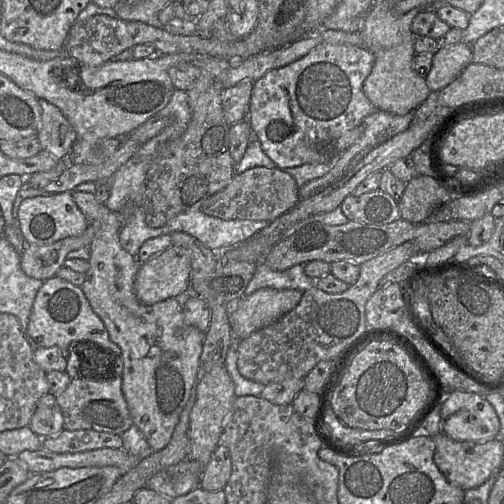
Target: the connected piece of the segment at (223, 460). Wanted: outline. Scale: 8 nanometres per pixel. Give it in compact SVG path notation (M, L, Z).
M219 444L206 466L199 487L207 491L223 490L230 478L231 470L230 451L224 444Z

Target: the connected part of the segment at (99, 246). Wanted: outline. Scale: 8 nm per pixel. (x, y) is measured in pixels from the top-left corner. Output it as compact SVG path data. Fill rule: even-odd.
M90 192L72 194L78 208L89 225L98 230L98 236L90 244L89 269L80 286L93 311L103 321L109 337L121 349L123 362L122 392L128 404L133 424L139 428L153 451L163 449L170 441L193 387L199 368L205 332L187 325L184 321L181 298L168 298L147 305L140 302L135 294L134 283L139 270L139 261L120 244L119 232L123 226L122 216L113 212L104 203L97 201Z

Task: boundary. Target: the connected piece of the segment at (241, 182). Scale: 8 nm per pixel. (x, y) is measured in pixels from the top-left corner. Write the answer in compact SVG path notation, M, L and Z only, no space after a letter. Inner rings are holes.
M254 167L236 173L224 189L204 201L200 210L223 220L273 221L291 210L299 200L299 187L290 174L277 167Z

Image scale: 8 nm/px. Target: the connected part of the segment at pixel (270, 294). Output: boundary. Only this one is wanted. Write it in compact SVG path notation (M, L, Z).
M260 288L242 296L228 310L228 321L233 334L240 339L271 324L299 303L303 291Z

